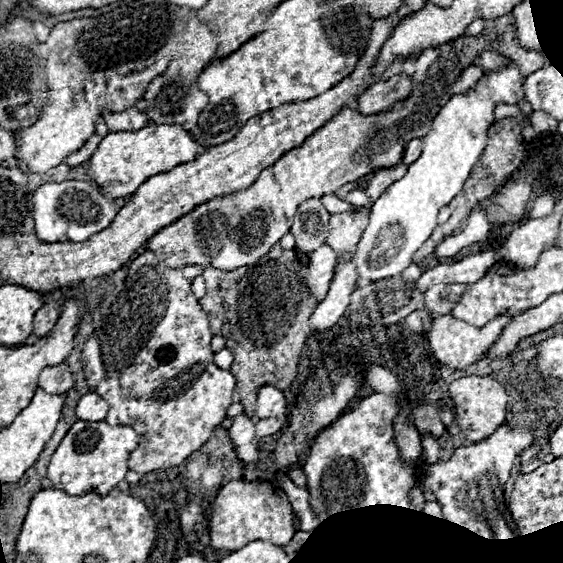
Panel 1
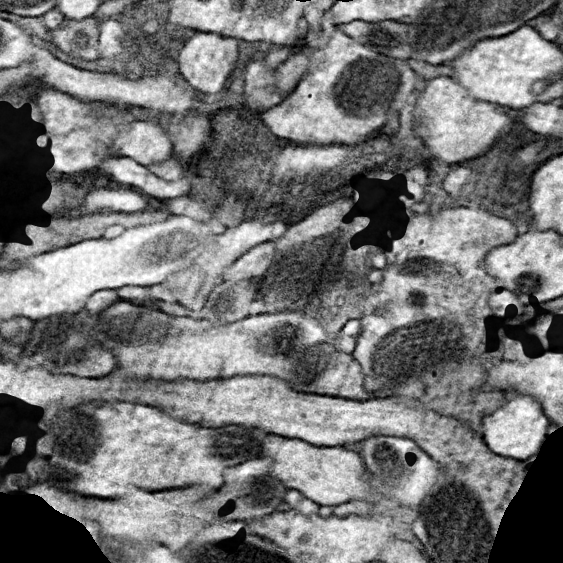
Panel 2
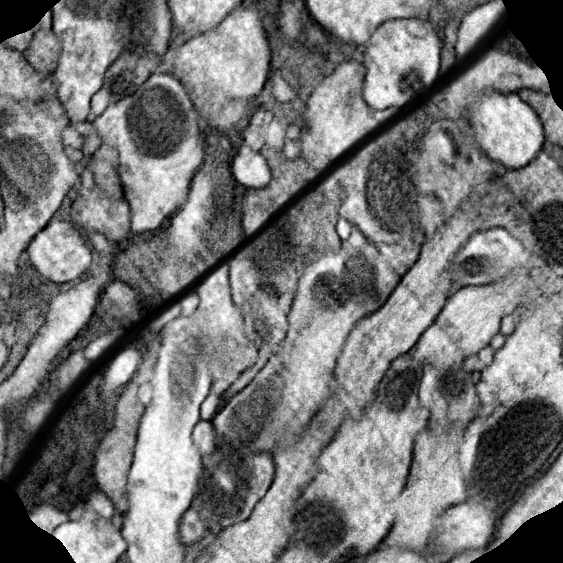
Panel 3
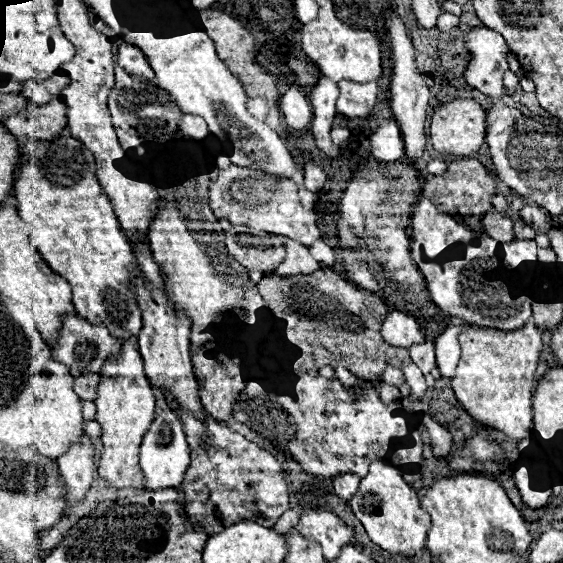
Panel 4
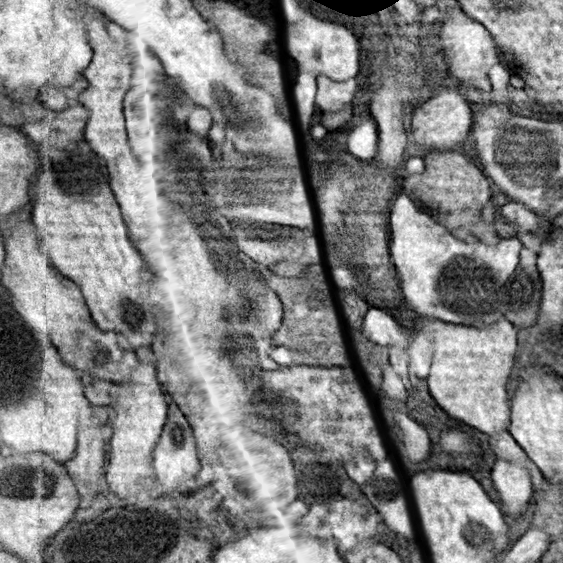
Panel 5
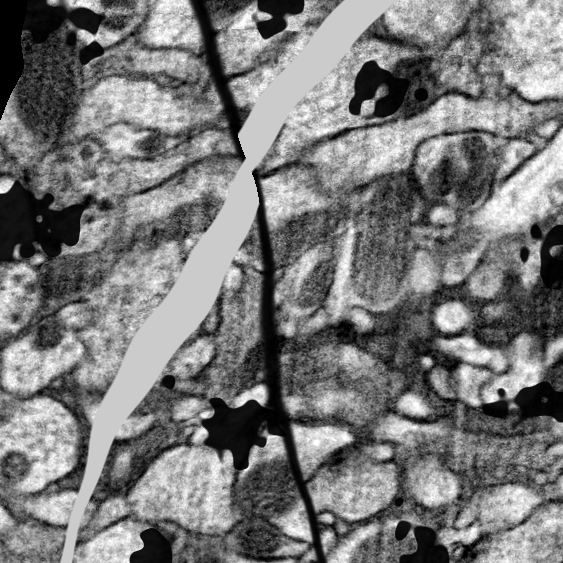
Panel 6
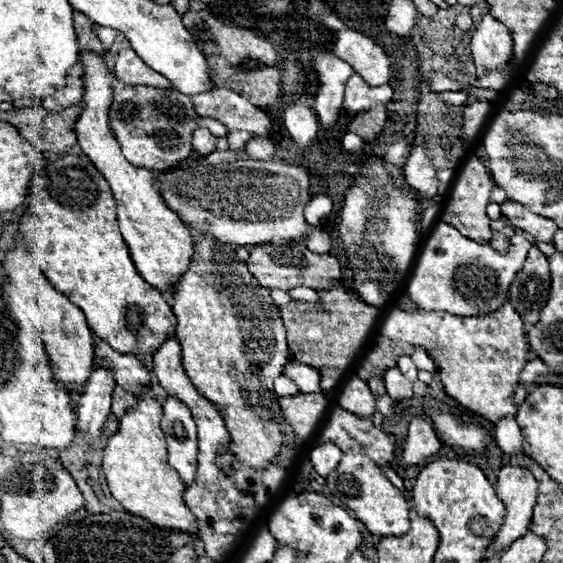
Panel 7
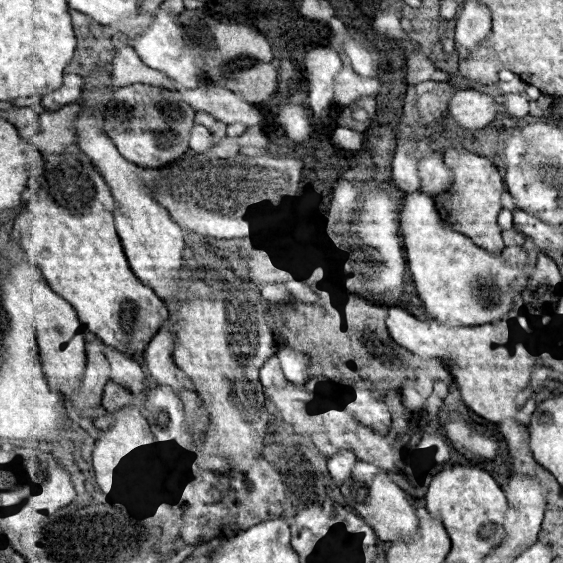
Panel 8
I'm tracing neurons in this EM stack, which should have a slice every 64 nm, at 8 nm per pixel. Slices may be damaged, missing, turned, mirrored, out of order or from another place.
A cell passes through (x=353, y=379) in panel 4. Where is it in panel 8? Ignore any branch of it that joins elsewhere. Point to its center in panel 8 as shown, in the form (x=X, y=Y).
(x=369, y=412)

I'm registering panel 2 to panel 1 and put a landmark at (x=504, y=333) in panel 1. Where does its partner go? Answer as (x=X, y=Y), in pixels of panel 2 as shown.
(x=142, y=100)

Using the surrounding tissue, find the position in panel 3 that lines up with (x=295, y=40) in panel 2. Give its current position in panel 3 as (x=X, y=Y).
(x=80, y=163)

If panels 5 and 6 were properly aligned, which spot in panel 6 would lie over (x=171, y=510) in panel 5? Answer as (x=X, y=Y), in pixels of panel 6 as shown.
(x=71, y=137)

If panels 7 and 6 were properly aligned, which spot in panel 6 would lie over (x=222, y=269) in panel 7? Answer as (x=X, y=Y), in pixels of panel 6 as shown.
(x=309, y=222)

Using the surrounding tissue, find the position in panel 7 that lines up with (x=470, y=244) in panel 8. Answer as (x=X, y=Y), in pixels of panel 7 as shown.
(x=456, y=235)

